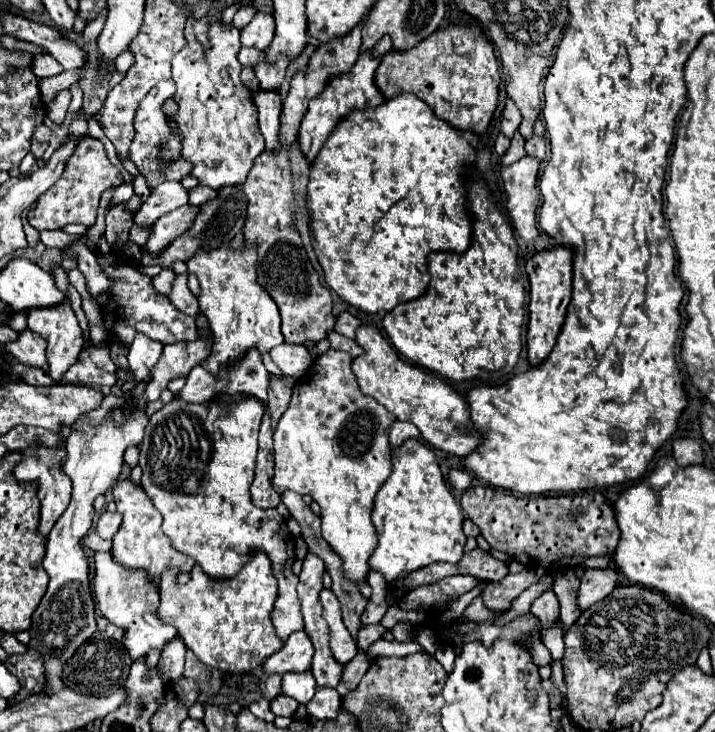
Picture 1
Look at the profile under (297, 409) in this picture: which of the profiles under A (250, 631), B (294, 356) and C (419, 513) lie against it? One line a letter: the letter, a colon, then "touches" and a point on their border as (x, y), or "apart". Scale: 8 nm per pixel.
A: apart
B: touches (308, 370)
C: touches (372, 508)

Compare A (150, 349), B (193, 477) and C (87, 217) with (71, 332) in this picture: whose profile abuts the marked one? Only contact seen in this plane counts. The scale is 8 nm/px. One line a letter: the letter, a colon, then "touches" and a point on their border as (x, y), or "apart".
A: apart
B: apart
C: apart

